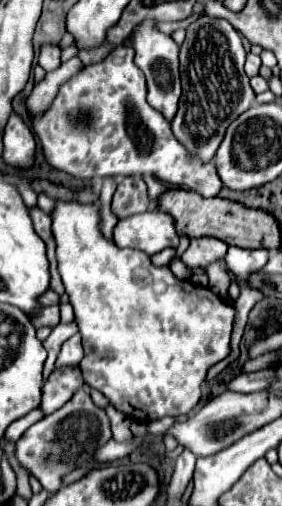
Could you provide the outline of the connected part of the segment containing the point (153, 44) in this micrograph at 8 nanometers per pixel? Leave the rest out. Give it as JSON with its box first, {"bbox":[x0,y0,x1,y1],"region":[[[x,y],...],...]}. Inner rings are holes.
{"bbox":[131,20,181,120],"region":[[[143,20],[135,26],[131,32],[131,46],[135,50],[135,64],[143,70],[147,78],[147,102],[159,110],[167,120],[175,116],[177,102],[181,96],[181,84],[179,84],[179,46],[169,34],[163,34],[157,28],[157,20]]]}

